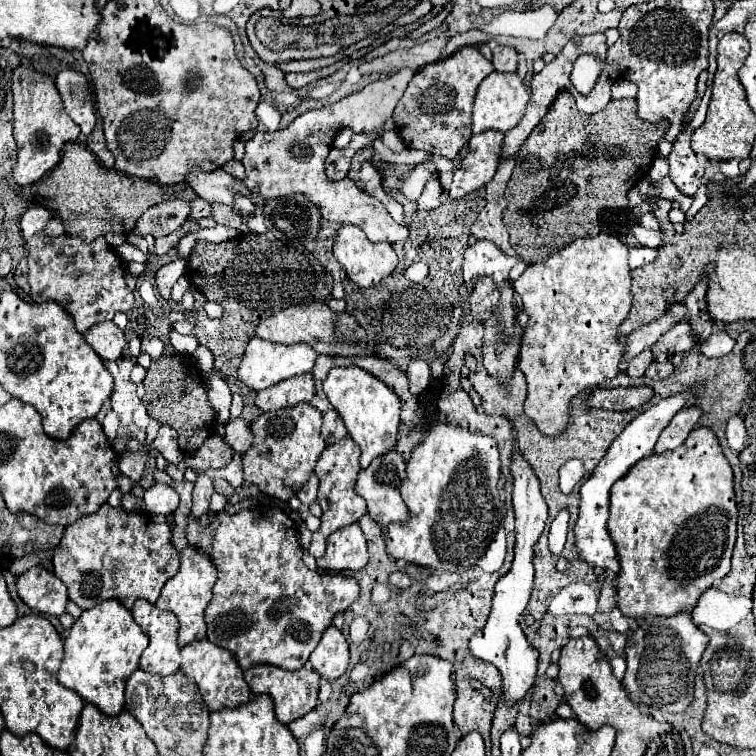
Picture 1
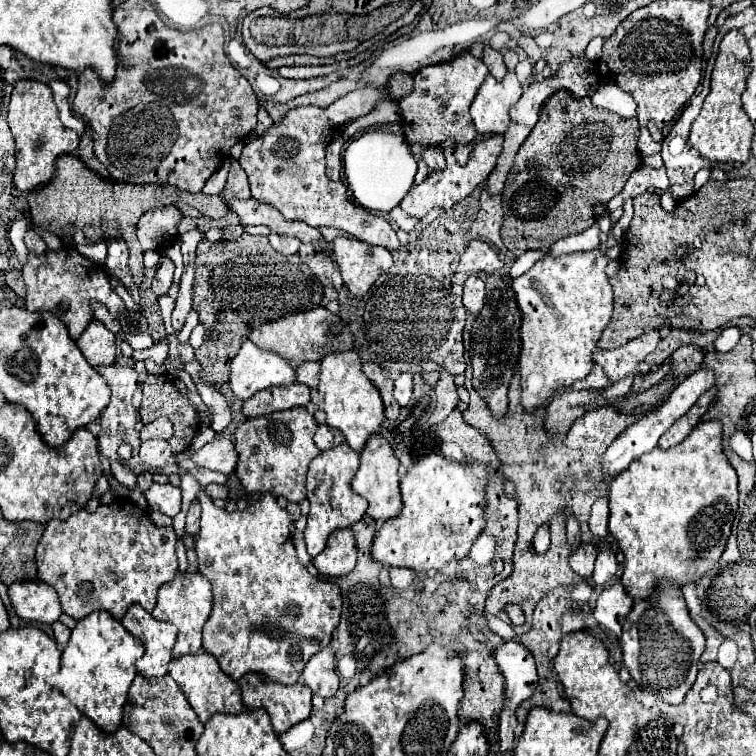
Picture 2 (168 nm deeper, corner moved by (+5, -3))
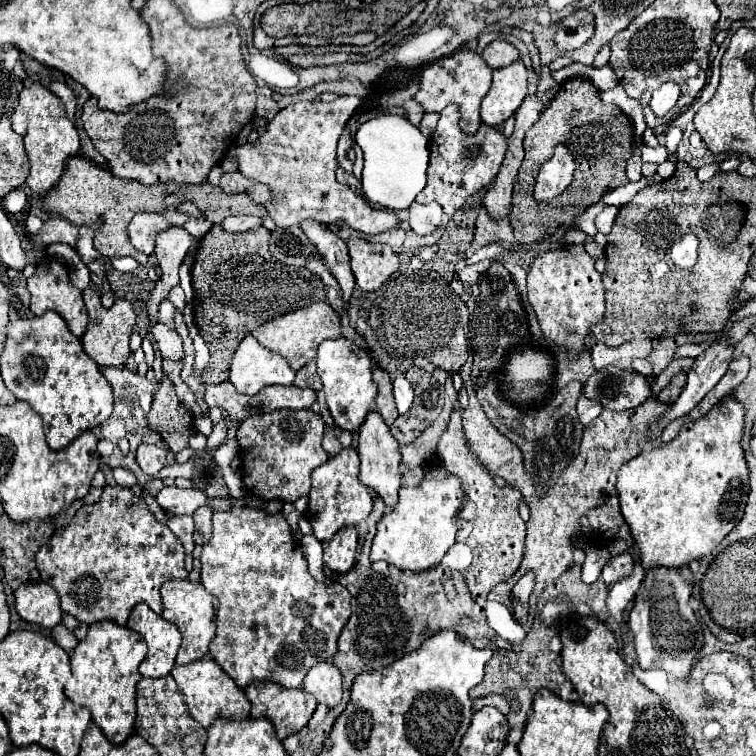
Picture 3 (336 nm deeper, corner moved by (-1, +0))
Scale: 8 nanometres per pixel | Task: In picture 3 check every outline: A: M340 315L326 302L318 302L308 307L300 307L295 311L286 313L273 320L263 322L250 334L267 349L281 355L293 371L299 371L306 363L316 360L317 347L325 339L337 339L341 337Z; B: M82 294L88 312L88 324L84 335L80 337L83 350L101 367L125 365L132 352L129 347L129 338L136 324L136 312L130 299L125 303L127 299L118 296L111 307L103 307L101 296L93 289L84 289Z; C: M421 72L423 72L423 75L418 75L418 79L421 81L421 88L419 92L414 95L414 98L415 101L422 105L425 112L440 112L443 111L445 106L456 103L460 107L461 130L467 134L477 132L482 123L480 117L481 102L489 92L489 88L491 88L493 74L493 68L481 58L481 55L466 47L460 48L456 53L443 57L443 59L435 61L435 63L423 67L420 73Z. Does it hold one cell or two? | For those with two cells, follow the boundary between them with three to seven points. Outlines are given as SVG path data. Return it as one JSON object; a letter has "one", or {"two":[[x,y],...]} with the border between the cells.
{"A":"one","B":"one","C":"one"}

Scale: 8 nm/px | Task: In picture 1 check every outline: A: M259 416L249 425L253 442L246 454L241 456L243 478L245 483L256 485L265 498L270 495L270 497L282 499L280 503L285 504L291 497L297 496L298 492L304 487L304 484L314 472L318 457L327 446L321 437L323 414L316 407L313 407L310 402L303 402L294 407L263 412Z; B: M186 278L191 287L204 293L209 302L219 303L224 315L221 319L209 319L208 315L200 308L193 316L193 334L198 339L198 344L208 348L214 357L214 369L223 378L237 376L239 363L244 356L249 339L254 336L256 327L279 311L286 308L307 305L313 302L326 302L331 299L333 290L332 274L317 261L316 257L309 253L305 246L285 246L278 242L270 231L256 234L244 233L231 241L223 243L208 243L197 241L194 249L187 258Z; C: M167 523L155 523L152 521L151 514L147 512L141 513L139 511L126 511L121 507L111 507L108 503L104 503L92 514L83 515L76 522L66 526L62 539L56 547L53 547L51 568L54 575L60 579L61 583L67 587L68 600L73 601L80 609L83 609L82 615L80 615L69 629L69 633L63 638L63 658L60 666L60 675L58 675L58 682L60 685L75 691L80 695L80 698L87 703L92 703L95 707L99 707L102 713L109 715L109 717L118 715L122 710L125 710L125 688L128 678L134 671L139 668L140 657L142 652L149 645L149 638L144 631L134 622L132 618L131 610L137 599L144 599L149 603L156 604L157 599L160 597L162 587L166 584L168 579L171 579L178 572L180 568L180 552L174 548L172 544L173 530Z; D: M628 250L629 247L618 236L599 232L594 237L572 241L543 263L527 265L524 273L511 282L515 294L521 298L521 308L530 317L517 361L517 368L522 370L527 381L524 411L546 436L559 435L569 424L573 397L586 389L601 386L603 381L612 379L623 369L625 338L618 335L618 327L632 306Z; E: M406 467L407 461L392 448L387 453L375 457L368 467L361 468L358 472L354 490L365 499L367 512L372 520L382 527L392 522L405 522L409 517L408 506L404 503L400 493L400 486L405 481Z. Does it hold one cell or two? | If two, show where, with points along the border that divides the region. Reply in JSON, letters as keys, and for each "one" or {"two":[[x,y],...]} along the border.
{"A":"one","B":"one","C":{"two":[[84,610],[109,598],[116,599],[125,608],[130,610]]},"D":"one","E":"one"}

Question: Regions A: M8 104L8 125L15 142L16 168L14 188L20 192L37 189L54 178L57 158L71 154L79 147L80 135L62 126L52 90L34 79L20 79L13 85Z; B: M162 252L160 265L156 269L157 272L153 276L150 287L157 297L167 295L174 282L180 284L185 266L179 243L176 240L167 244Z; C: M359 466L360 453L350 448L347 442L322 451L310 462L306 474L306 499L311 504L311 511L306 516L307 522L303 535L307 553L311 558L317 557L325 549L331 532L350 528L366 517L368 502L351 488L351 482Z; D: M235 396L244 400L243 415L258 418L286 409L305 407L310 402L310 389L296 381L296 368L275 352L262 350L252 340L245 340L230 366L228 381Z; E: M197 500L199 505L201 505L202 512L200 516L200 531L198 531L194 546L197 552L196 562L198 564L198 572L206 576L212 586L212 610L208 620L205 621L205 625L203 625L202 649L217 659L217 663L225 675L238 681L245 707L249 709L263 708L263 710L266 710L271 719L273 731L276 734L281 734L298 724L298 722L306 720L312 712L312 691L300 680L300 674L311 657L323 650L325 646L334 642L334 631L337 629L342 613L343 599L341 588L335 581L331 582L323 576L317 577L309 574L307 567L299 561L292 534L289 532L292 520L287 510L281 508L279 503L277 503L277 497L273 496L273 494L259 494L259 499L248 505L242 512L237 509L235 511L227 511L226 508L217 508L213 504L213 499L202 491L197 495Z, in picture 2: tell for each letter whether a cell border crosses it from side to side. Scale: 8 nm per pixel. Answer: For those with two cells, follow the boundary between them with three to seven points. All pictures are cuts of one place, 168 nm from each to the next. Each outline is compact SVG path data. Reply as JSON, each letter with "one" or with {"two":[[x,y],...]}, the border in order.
{"A":"one","B":{"two":[[163,256],[165,255],[174,265],[172,274],[174,281]]},"C":"one","D":{"two":[[295,381],[286,385],[275,385],[261,389],[244,400]]},"E":{"two":[[299,680],[285,684],[258,672],[251,671],[245,673],[238,681]]}}

